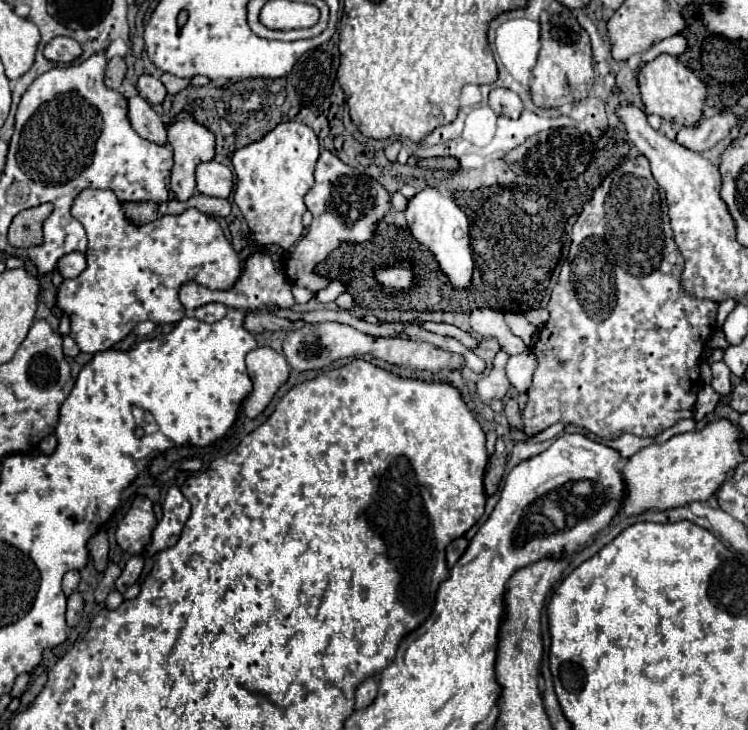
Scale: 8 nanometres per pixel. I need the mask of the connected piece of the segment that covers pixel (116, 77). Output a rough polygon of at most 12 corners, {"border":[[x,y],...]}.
{"border":[[122,57],[110,59],[106,65],[106,85],[118,89],[126,75]]}

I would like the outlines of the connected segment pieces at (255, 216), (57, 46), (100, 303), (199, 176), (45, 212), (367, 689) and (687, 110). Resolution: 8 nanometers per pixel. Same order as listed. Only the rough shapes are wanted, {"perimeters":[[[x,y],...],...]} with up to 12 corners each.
{"perimeters":[[[276,125],[232,155],[256,243],[302,235],[316,133]],[[54,37],[44,57],[70,63],[82,55],[82,45],[70,37]],[[112,191],[72,217],[88,267],[56,303],[84,353],[178,323],[188,281],[242,267],[198,209],[134,225]],[[218,161],[196,167],[196,191],[228,197],[234,177]],[[52,203],[26,209],[12,219],[8,241],[14,247],[42,243],[42,225]],[[364,679],[356,689],[356,709],[368,707],[376,697],[376,679]],[[672,55],[636,71],[646,113],[694,125],[704,83]]]}

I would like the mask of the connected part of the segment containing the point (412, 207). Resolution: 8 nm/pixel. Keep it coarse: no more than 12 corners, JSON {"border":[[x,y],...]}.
{"border":[[434,187],[408,199],[412,235],[458,289],[474,267],[470,223]]}

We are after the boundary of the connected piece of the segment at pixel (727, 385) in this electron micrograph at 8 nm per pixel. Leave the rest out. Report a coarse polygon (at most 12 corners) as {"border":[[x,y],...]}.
{"border":[[712,363],[712,387],[724,397],[732,391],[730,369]]}

